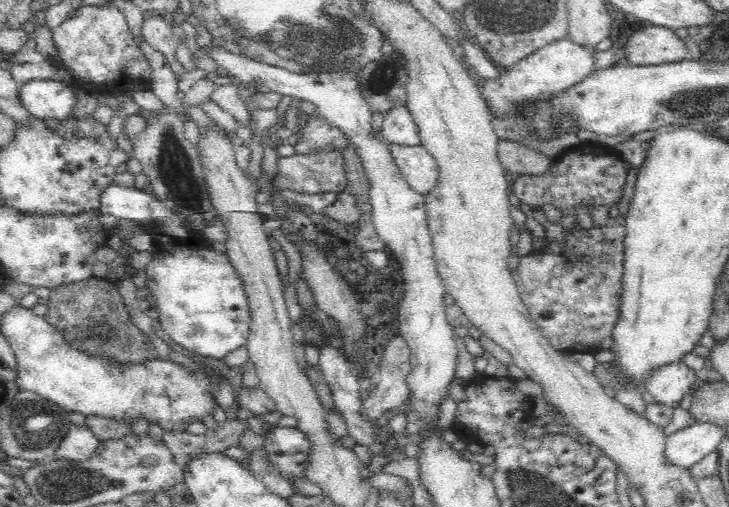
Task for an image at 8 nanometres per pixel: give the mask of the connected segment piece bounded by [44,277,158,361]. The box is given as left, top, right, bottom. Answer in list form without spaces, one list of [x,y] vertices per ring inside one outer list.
[[[92,277],[85,283],[54,289],[50,293],[48,313],[44,318],[56,329],[62,330],[65,337],[79,348],[100,351],[124,361],[157,358],[158,348],[154,347],[154,340],[130,321],[112,282],[112,277],[105,280]]]

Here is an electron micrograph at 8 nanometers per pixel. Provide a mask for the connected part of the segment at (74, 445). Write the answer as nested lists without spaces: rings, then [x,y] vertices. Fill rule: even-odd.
[[[72,426],[66,440],[57,446],[52,461],[86,464],[96,454],[100,446],[101,442],[93,438],[88,428],[80,430],[80,428]]]

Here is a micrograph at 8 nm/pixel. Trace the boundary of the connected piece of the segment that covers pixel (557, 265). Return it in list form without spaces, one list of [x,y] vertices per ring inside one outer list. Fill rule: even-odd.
[[[618,214],[615,218],[609,217],[606,220],[606,224],[592,224],[588,228],[584,228],[582,225],[577,224],[572,226],[570,230],[564,229],[564,236],[562,240],[554,240],[549,242],[546,239],[546,246],[542,246],[540,250],[534,249],[530,251],[527,255],[521,256],[519,258],[519,264],[515,270],[511,270],[511,275],[515,280],[517,291],[519,292],[522,302],[526,305],[527,311],[529,313],[529,318],[532,323],[538,327],[540,335],[542,338],[546,339],[546,343],[550,344],[553,349],[559,350],[561,352],[594,352],[597,351],[598,346],[602,340],[604,340],[608,334],[610,334],[610,326],[614,325],[616,316],[618,313],[618,298],[619,298],[619,281],[623,272],[623,248],[625,246],[625,218]]]

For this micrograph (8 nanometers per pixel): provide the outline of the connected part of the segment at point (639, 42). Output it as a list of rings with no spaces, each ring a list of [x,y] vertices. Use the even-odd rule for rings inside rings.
[[[644,24],[644,28],[636,36],[629,38],[630,63],[637,66],[652,64],[676,63],[690,58],[688,47],[671,28]]]

